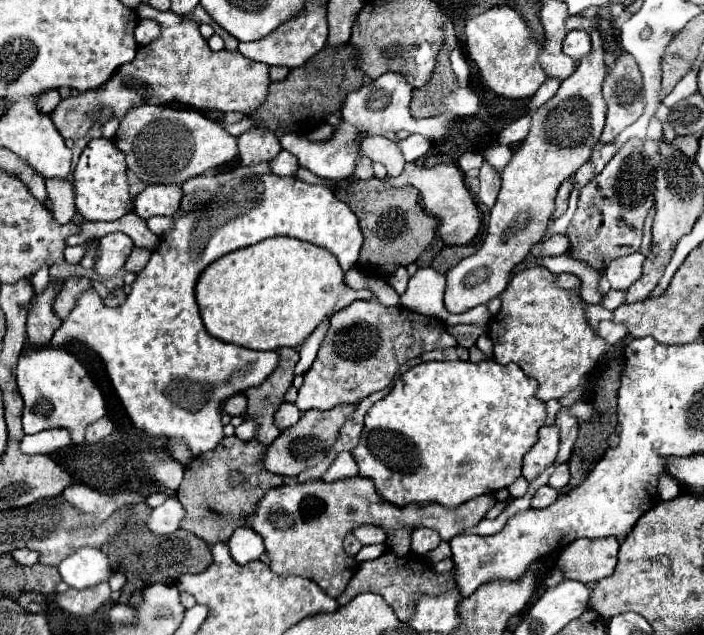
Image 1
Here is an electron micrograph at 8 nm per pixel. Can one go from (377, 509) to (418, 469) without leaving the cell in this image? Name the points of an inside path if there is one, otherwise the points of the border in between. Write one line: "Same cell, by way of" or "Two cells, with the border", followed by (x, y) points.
Two cells, with the border (358, 475), (373, 480), (377, 494), (385, 502), (395, 506), (405, 507), (411, 504), (422, 506), (437, 503), (445, 506), (445, 508), (457, 508)

